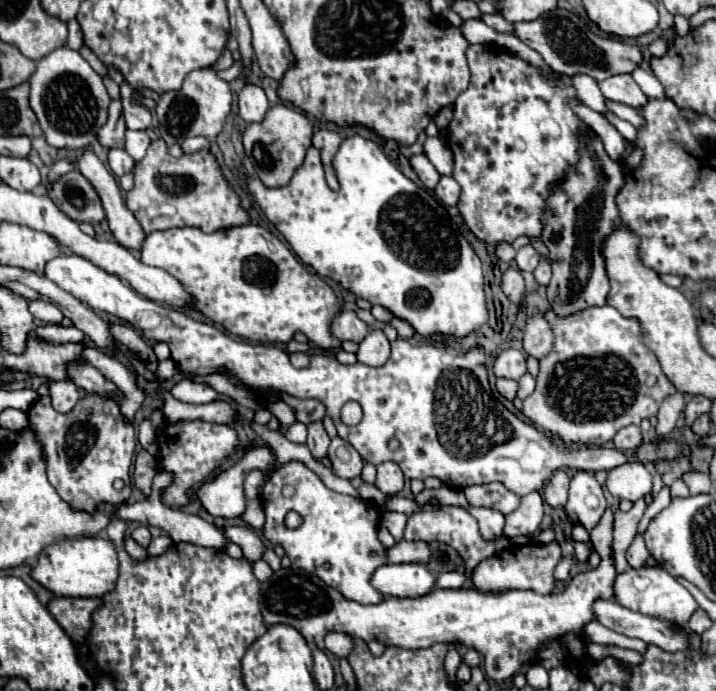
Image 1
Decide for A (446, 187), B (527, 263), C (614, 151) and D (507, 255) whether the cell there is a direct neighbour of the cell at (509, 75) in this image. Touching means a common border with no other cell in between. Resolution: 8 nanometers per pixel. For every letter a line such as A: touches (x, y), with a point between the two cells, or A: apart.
A: touches (460, 188)
B: touches (535, 248)
C: touches (576, 113)
D: touches (503, 242)

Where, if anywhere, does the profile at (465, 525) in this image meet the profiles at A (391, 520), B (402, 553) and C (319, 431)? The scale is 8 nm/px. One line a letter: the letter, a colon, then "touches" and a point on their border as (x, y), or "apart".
A: touches (405, 526)
B: touches (419, 540)
C: apart

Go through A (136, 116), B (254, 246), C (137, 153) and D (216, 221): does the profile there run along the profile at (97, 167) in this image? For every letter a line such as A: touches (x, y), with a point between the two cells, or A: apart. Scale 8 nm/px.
A: apart
B: touches (142, 243)
C: apart
D: touches (134, 214)

